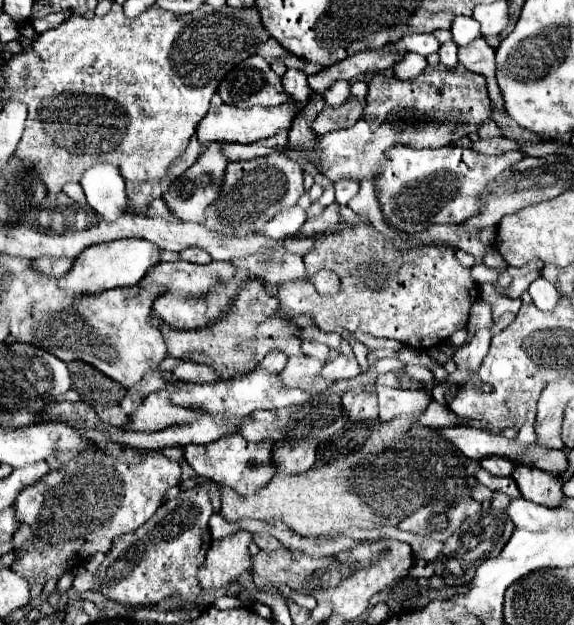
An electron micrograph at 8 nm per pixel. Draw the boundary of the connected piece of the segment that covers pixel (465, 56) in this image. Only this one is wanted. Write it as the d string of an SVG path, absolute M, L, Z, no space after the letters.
M479 37L465 47L459 47L459 61L465 65L467 71L479 73L487 79L491 103L495 109L503 111L503 97L499 93L499 85L495 79L495 51L485 43L485 39Z

